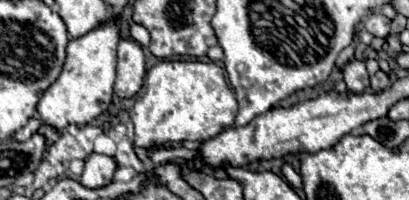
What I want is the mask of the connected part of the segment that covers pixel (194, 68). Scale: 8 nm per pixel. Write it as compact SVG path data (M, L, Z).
M161 60L146 74L142 96L130 116L134 122L134 146L150 148L184 140L204 142L234 126L238 102L230 90L224 70L214 62L198 60Z

